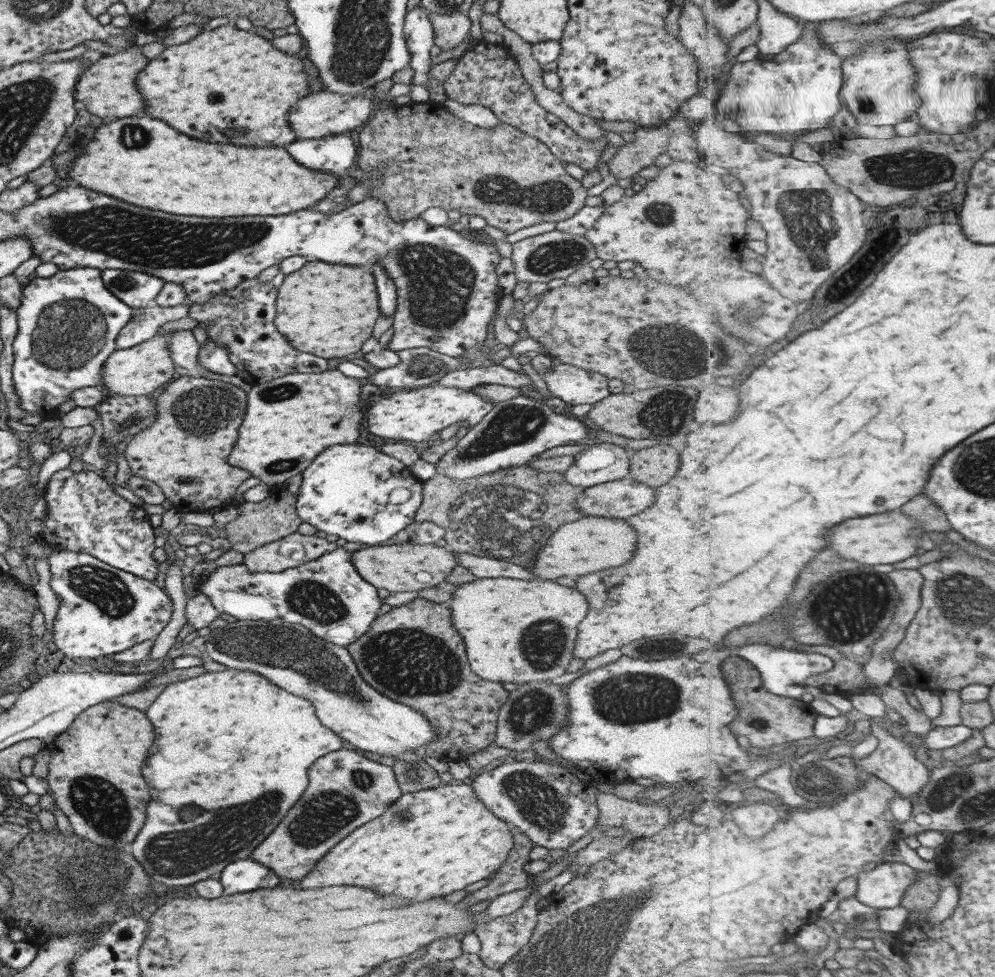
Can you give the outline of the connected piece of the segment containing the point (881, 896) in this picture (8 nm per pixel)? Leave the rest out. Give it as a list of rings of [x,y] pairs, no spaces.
[[[901,862],[878,864],[858,876],[860,902],[872,908],[896,908],[918,882],[918,870]]]

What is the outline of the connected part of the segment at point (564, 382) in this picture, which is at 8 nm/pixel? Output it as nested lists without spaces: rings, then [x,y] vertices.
[[[554,363],[554,367],[541,376],[550,393],[569,406],[594,404],[610,396],[609,379],[598,372],[570,364]]]

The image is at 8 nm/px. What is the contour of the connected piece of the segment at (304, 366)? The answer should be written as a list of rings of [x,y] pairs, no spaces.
[[[256,279],[243,281],[238,287],[224,291],[208,300],[198,304],[191,302],[188,295],[184,293],[182,285],[166,283],[156,296],[155,303],[158,306],[175,307],[186,305],[189,308],[189,317],[201,323],[212,322],[207,328],[208,339],[212,339],[226,346],[229,359],[237,368],[234,376],[239,376],[252,386],[255,383],[265,383],[275,378],[282,378],[294,373],[319,373],[328,368],[328,360],[316,358],[310,353],[294,350],[287,338],[280,333],[275,326],[275,302],[278,290],[272,282],[260,283]]]

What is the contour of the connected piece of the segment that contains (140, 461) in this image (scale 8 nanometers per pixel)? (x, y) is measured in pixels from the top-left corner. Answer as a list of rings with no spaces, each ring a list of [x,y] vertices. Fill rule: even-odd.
[[[191,374],[172,380],[164,388],[164,392],[156,398],[156,420],[152,426],[143,428],[127,442],[122,454],[128,461],[133,475],[155,482],[165,498],[172,503],[172,509],[184,512],[219,510],[234,504],[236,489],[251,474],[242,468],[228,466],[226,458],[238,440],[238,426],[242,424],[242,416],[247,405],[247,393],[235,384],[228,384],[220,379],[194,377]]]

